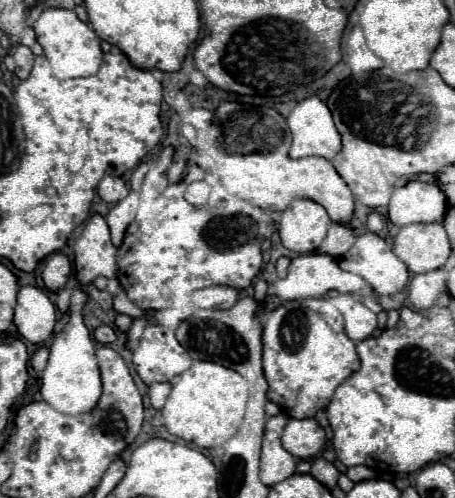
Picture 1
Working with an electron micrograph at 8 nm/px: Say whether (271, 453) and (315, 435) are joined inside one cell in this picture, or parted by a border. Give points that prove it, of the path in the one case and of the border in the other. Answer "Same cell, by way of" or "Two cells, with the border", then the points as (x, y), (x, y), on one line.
Two cells, with the border (287, 419), (287, 424), (283, 427), (283, 432), (281, 433), (281, 443), (298, 460)

